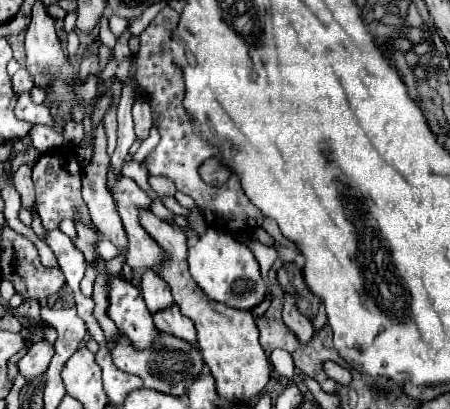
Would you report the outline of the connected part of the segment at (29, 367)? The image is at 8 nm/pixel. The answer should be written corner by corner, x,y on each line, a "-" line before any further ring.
45,338
37,340
31,350
19,360
19,372
27,378
27,380
35,380
41,374
45,374
51,358
55,354
53,344
49,344

